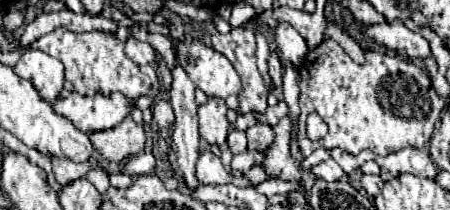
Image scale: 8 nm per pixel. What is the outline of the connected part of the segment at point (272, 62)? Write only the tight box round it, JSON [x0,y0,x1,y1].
[269,51,283,87]

